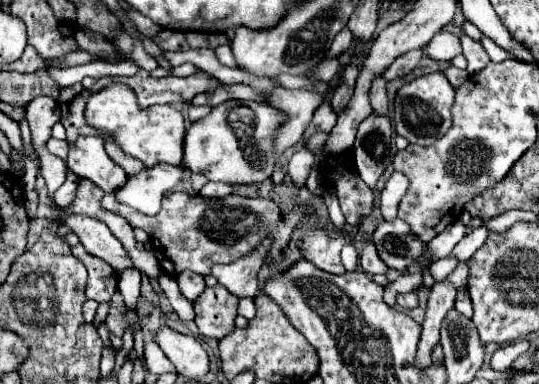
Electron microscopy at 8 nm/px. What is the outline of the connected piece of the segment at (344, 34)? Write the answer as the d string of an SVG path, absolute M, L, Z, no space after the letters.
M342 29L338 35L336 35L336 39L334 39L334 43L332 43L332 47L330 47L330 51L326 53L326 57L338 57L340 53L344 53L346 49L350 49L350 45L354 43L354 39L352 39L352 33L348 31L348 29Z

